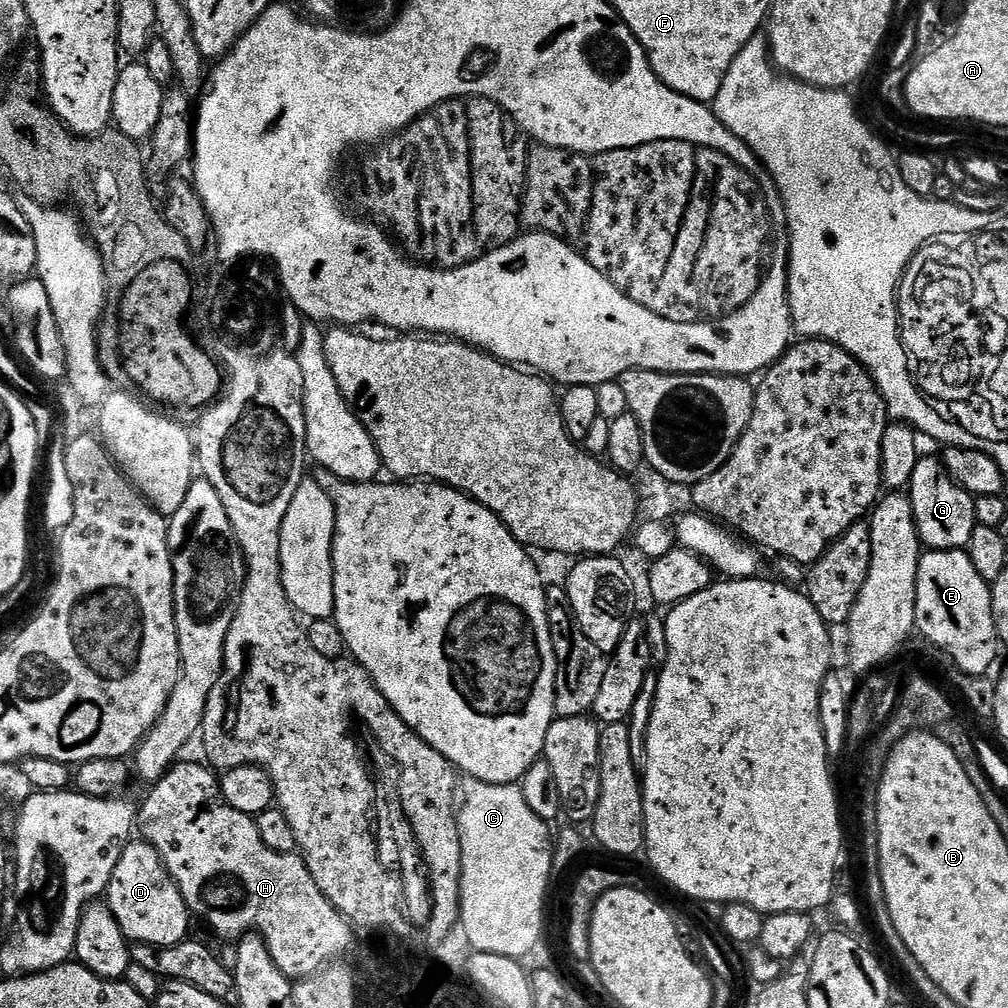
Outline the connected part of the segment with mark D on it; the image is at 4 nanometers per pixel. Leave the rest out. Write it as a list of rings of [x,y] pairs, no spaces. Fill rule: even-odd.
[[[129,842],[122,850],[108,883],[106,903],[129,941],[152,944],[156,948],[174,946],[189,935],[188,907],[154,846],[147,842],[136,843]]]

